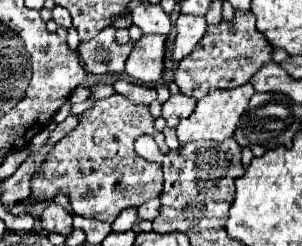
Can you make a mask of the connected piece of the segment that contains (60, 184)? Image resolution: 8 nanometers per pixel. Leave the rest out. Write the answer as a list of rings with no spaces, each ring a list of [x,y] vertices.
[[[119,93],[97,101],[83,113],[79,125],[47,153],[41,169],[31,177],[29,199],[33,203],[51,203],[63,193],[71,197],[73,213],[113,223],[121,209],[141,207],[145,201],[159,197],[163,189],[161,165],[145,161],[133,149],[135,139],[141,135],[151,135],[161,153],[169,151],[163,133],[155,133],[153,117],[145,105],[135,105]]]

